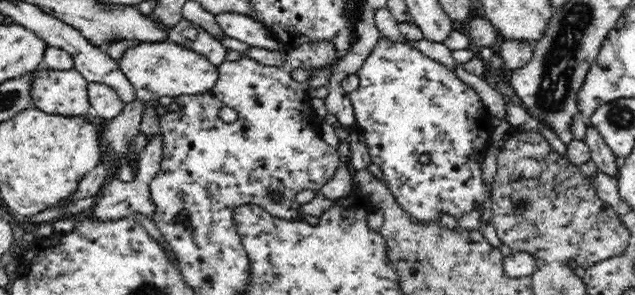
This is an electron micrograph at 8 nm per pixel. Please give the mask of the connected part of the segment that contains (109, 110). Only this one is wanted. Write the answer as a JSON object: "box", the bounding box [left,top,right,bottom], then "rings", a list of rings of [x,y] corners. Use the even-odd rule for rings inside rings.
{"box":[88,83,125,122],"rings":[[[89,83],[88,93],[92,116],[97,121],[111,122],[124,111],[125,103],[110,86]]]}

